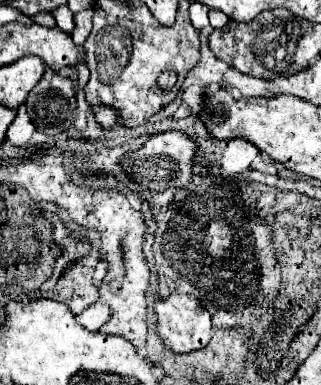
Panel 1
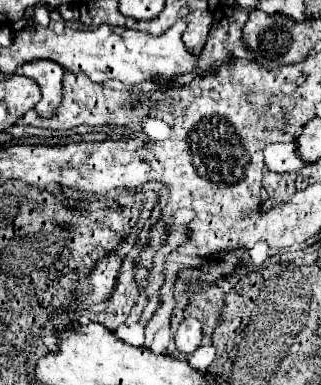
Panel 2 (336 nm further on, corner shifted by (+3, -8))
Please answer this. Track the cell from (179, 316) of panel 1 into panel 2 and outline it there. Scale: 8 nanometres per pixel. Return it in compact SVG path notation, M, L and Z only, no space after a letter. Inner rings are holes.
M187 316L179 324L179 330L175 334L175 346L183 354L193 354L199 348L199 344L201 344L201 336L203 336L201 322L191 318L191 316Z

